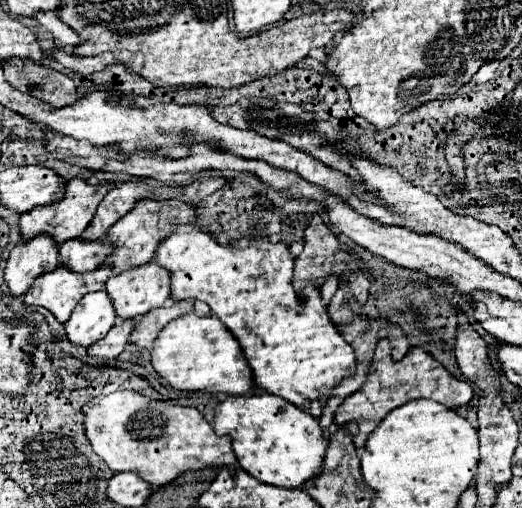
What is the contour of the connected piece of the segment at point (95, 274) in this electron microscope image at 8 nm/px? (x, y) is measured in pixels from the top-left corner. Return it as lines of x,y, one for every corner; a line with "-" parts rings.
59,266
57,270
39,276
39,278
33,282
33,286
25,292
23,302
25,302
25,306
43,306
43,308
47,308
61,324
65,324
65,322
69,320
73,308
77,306
77,302
79,302
85,294
89,294
89,292
103,290
109,276
111,276
111,268
107,268
107,266
101,266
101,268
91,270
91,272
85,272
85,274
77,274
77,272
67,270
65,266

